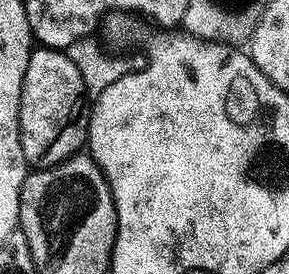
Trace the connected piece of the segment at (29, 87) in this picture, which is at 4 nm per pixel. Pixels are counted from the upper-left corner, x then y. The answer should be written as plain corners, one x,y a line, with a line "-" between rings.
33,49
30,60
26,64
26,76
22,80
22,96
20,97
20,139
22,152
29,167
45,170
48,166
56,166
72,155
81,153
88,141
89,113
90,95
84,89
82,72
78,72
74,60
70,60
63,50

